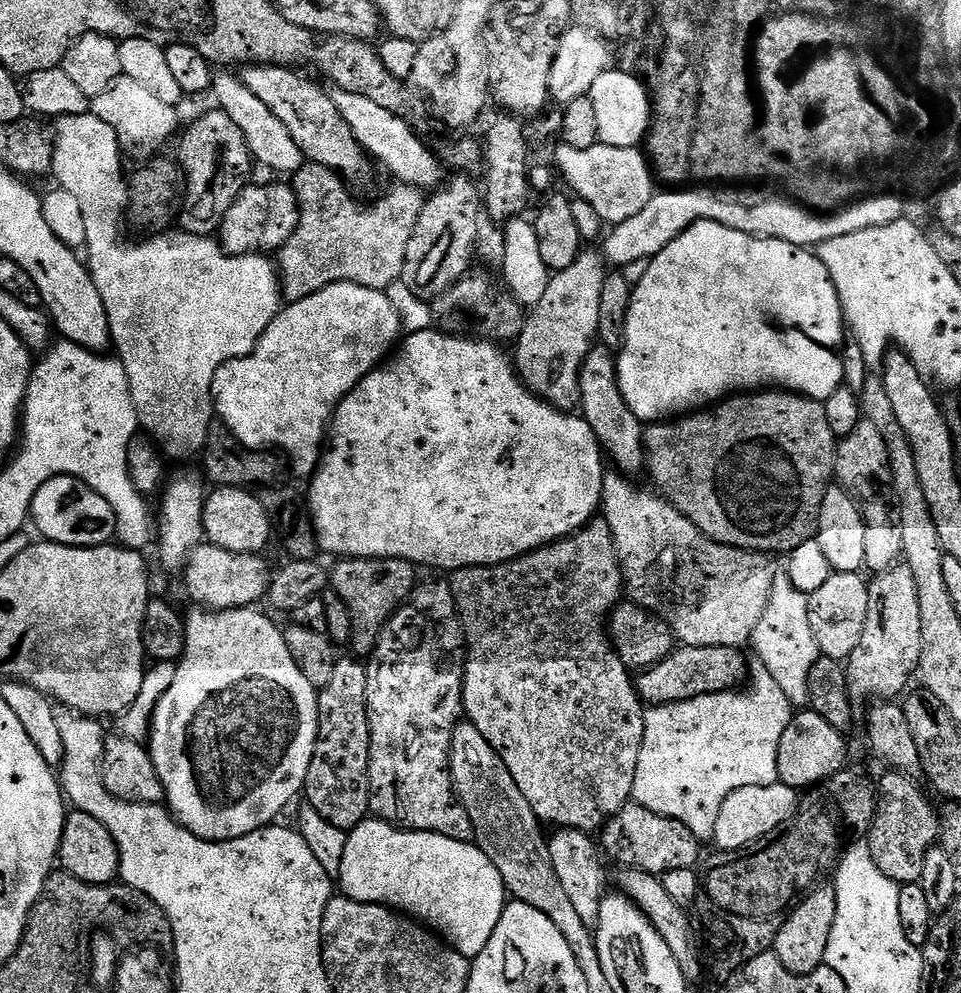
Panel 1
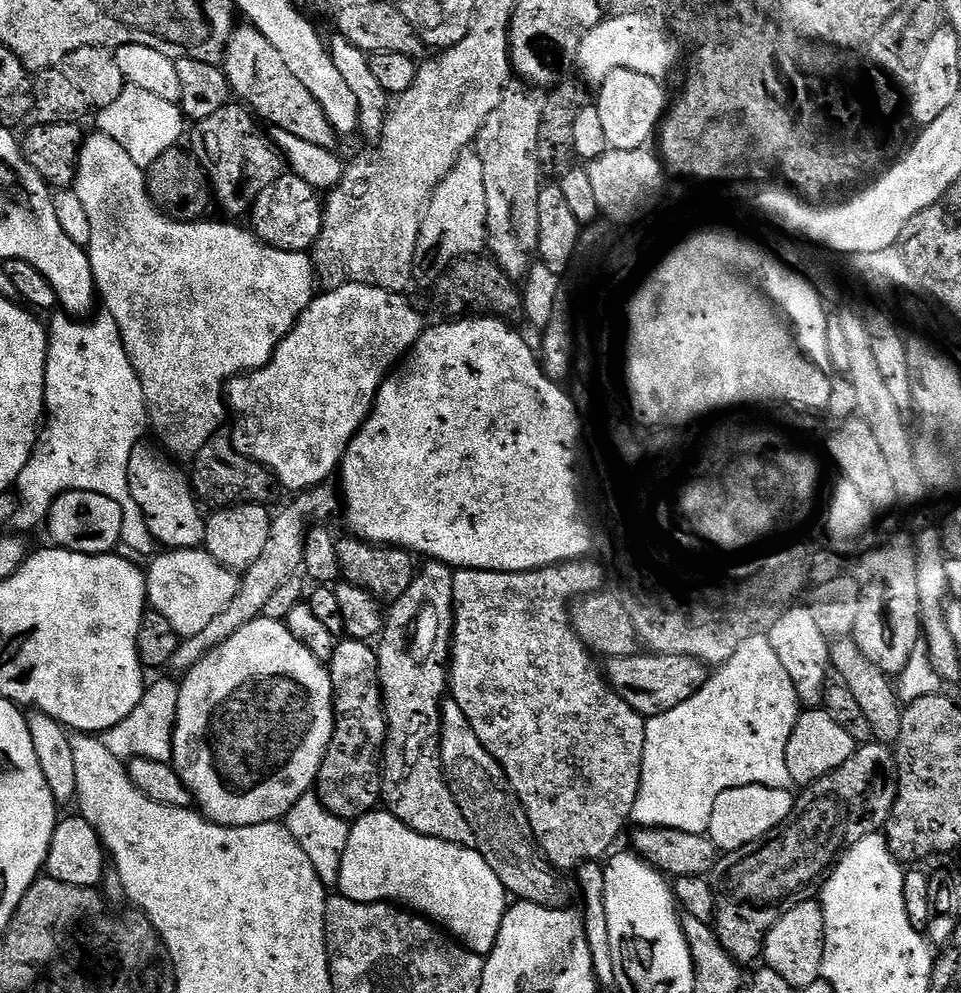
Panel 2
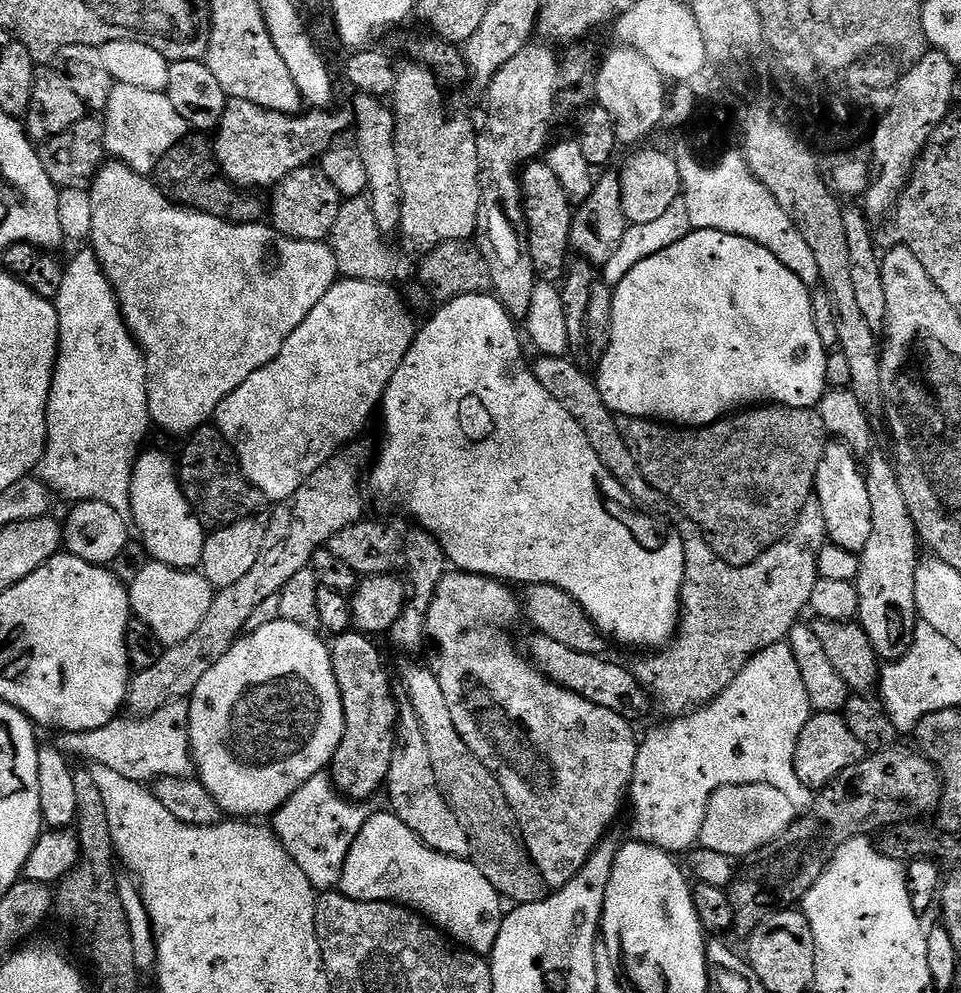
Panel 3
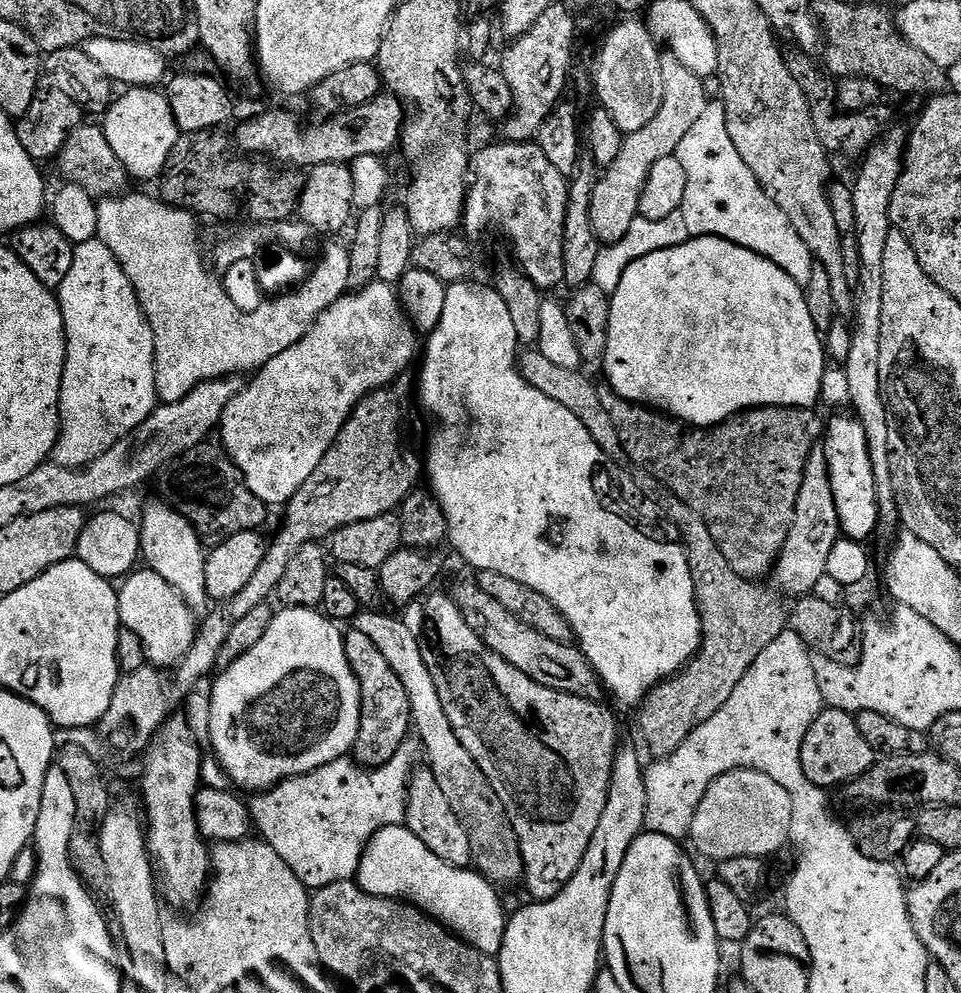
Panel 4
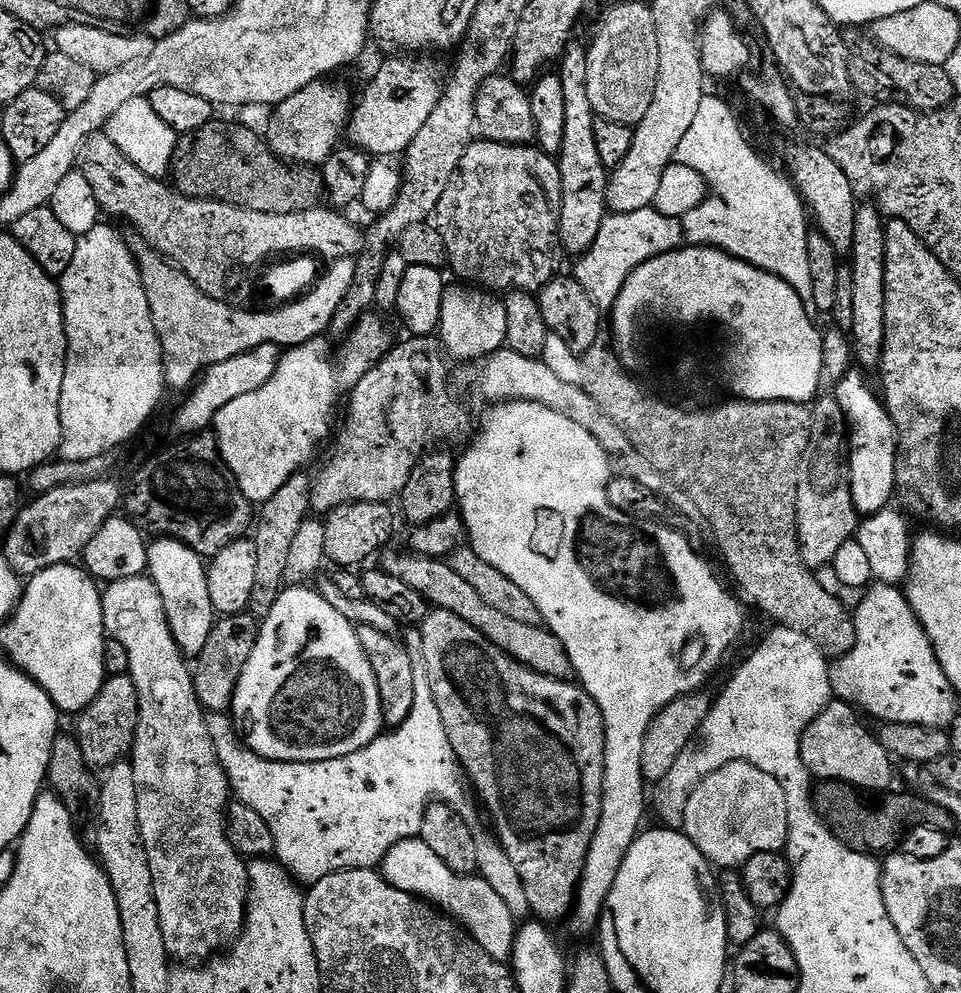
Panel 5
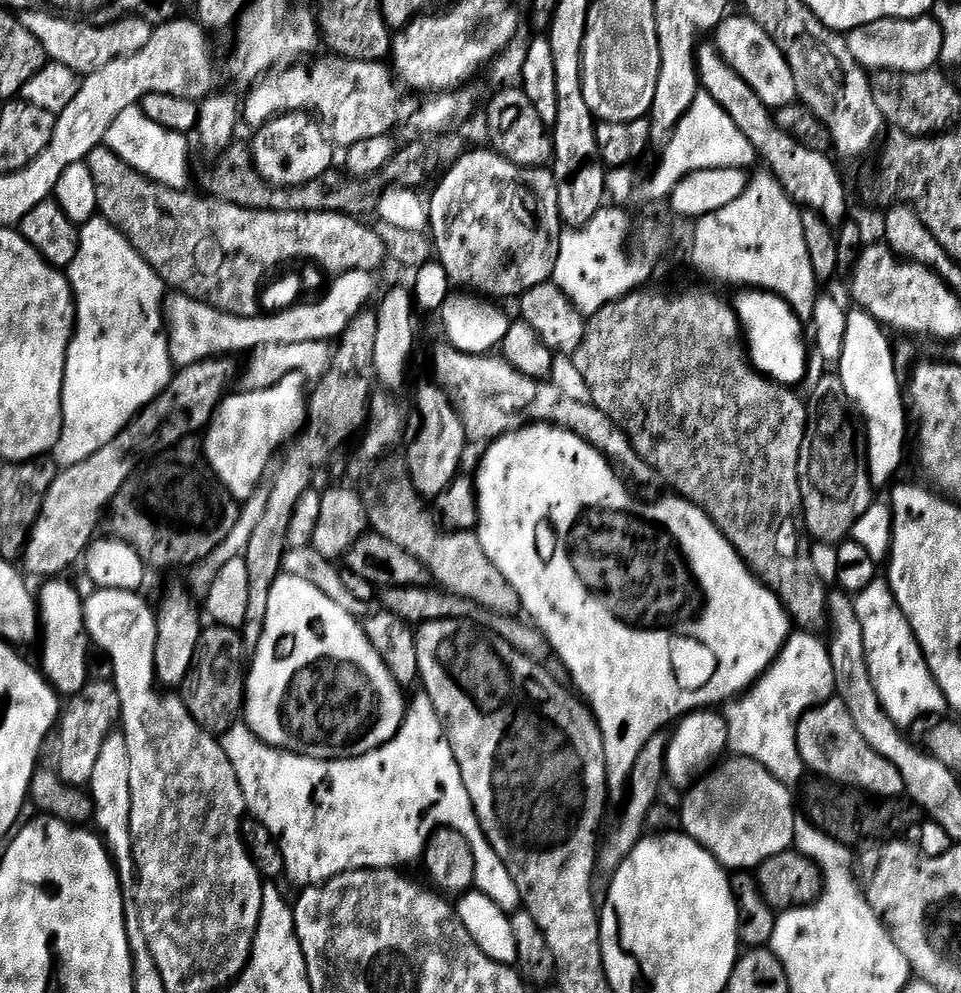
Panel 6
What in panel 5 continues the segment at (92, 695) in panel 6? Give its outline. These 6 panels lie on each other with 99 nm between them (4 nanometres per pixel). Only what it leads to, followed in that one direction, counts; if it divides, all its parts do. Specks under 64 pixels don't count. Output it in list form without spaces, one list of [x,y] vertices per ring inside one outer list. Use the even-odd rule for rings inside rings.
[[[108,676],[102,690],[90,702],[90,706],[79,713],[74,729],[82,758],[93,770],[107,770],[132,751],[132,743],[136,737],[136,713],[140,711],[136,701],[136,687],[132,685],[132,677]]]

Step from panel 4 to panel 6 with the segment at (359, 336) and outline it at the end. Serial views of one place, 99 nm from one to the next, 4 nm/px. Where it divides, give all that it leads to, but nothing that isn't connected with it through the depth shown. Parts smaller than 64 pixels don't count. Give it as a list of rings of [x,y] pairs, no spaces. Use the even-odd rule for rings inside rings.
[[[295,372],[286,374],[286,378],[282,378],[282,382],[273,388],[257,392],[241,391],[240,396],[228,394],[221,400],[220,407],[212,415],[203,433],[202,451],[208,467],[212,469],[212,475],[220,481],[225,493],[233,500],[243,502],[250,499],[260,479],[269,475],[268,463],[272,455],[276,451],[279,453],[289,441],[300,435],[308,419],[310,401],[304,387],[304,377]]]

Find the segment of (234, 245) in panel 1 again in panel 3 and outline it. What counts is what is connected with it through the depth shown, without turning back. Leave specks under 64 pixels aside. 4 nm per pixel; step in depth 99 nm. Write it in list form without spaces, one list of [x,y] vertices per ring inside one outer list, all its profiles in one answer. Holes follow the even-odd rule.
[[[309,166],[294,170],[273,187],[270,194],[270,224],[276,231],[292,240],[327,241],[331,237],[334,222],[338,222],[342,197],[319,167]]]

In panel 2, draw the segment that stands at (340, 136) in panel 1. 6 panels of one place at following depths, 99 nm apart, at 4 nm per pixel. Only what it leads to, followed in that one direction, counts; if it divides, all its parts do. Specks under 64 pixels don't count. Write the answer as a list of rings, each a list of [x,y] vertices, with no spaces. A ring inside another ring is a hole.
[[[244,22],[233,27],[228,44],[224,48],[222,67],[228,79],[231,95],[241,105],[247,106],[259,119],[272,124],[273,129],[281,128],[294,138],[302,138],[302,142],[314,142],[314,146],[335,149],[338,134],[330,126],[326,114],[322,114],[322,106],[314,102],[314,94],[286,70],[282,62],[282,54],[266,42],[266,38],[257,28]]]

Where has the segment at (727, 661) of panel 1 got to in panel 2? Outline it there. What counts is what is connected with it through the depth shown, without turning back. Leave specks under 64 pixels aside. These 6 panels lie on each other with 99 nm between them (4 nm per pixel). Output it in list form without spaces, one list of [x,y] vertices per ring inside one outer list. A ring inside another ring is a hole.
[[[637,654],[623,656],[617,660],[608,660],[606,679],[609,688],[624,700],[639,716],[645,718],[666,714],[666,710],[674,710],[674,706],[682,706],[710,679],[705,665],[689,656],[661,656],[659,654]]]

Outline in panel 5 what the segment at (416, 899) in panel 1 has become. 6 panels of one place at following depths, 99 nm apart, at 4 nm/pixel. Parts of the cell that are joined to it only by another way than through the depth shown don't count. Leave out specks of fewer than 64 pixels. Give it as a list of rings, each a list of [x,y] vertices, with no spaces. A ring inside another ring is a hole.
[[[419,838],[400,840],[389,848],[382,865],[384,880],[403,892],[418,896],[421,900],[440,909],[468,935],[472,936],[486,954],[495,960],[507,961],[512,954],[516,941],[518,922],[511,916],[510,910],[484,879],[479,875],[459,876],[450,870],[430,846]]]

